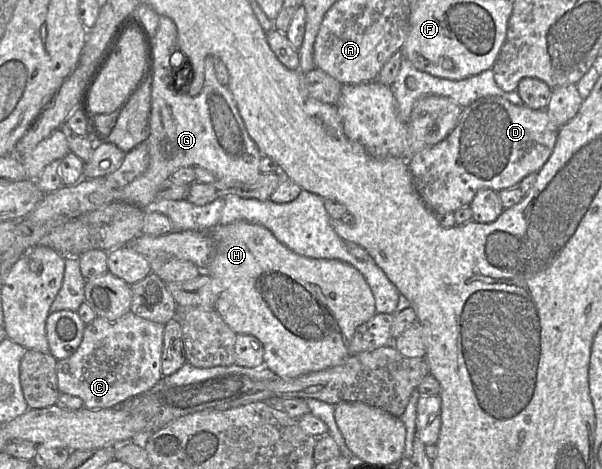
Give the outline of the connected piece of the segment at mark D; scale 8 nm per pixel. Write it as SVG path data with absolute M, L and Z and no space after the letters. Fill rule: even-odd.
M499 96L481 97L462 109L457 125L445 139L406 159L413 185L434 214L454 212L469 205L480 189L499 192L519 186L525 176L538 173L554 148L558 129L546 109L534 110L525 105L514 105Z

